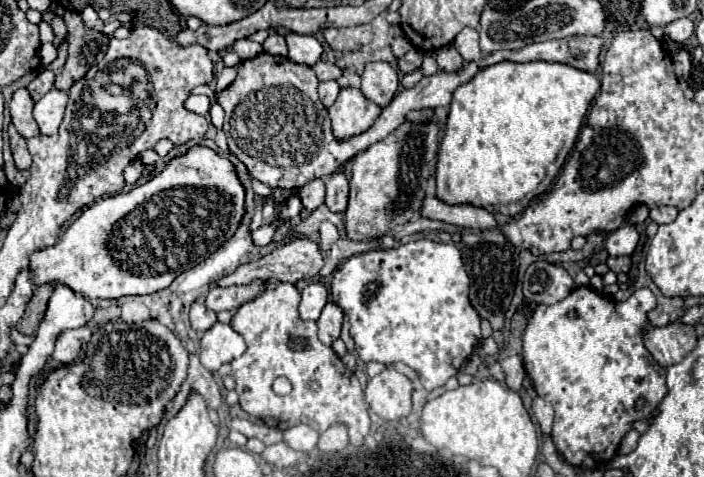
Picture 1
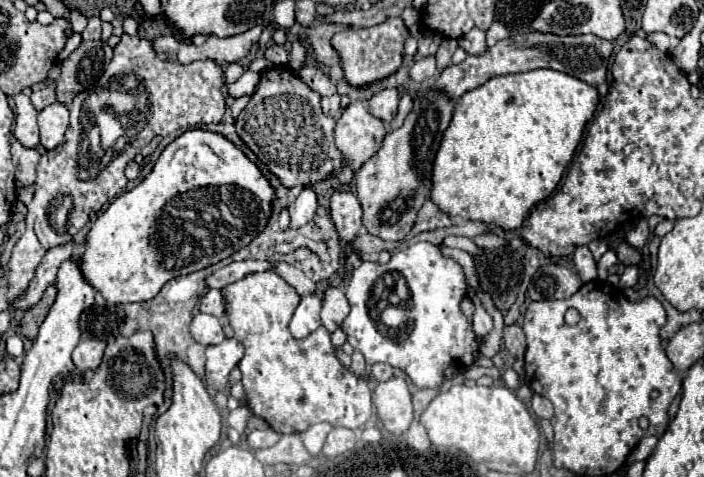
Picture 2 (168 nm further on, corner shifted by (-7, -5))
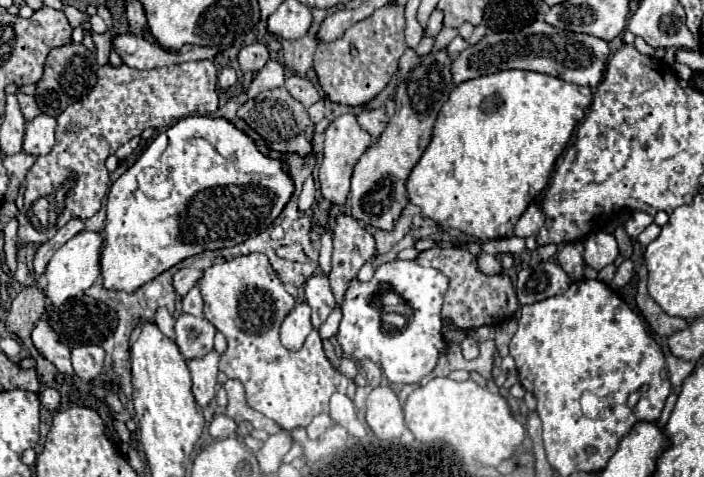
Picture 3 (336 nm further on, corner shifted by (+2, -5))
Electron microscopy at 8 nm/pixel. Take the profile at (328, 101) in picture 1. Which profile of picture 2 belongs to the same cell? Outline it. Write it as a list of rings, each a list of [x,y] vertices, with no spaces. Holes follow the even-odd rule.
[[[335,93],[331,97],[323,97],[321,99],[321,107],[323,107],[323,113],[329,115],[329,117],[337,117],[341,113],[341,107],[339,107],[339,101],[341,97]]]

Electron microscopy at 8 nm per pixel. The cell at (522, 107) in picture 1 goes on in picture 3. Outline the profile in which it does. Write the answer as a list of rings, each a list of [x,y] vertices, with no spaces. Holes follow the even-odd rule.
[[[500,71],[460,83],[442,105],[432,141],[406,181],[410,201],[422,209],[422,217],[430,217],[442,227],[456,227],[480,241],[508,237],[534,197],[548,185],[554,163],[590,103],[588,87],[536,71]]]

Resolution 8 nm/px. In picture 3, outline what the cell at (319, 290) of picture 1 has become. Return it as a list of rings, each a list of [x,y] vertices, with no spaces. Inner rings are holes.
[[[296,303],[296,307],[286,315],[286,319],[282,323],[280,341],[284,347],[296,351],[302,347],[302,343],[310,331],[312,331],[310,307],[308,307],[308,303]]]

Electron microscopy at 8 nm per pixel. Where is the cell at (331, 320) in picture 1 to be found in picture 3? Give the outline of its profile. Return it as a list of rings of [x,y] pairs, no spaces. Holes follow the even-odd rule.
[[[320,273],[312,275],[304,285],[304,295],[306,303],[312,307],[312,325],[320,327],[336,307],[336,299],[332,295],[328,277]]]

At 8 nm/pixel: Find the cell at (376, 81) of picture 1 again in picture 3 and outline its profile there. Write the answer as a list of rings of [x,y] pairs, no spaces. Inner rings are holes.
[[[384,107],[366,109],[366,111],[362,111],[362,113],[358,115],[360,127],[364,127],[374,139],[382,135],[382,131],[384,131],[384,127],[386,127],[386,121],[388,121],[388,117],[386,117],[386,109],[384,109]]]

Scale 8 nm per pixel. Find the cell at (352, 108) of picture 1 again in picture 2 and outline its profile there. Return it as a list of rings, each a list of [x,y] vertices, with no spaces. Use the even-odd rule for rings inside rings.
[[[363,101],[351,103],[335,125],[335,145],[341,151],[345,165],[337,171],[341,185],[349,185],[355,171],[377,153],[385,137],[385,125],[381,119],[373,117]]]

